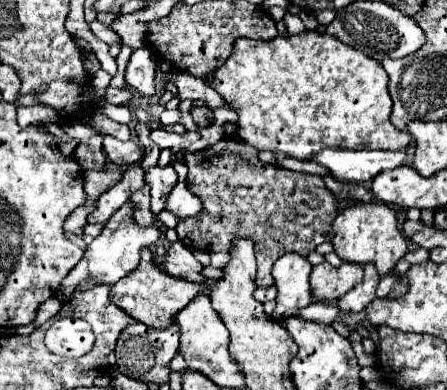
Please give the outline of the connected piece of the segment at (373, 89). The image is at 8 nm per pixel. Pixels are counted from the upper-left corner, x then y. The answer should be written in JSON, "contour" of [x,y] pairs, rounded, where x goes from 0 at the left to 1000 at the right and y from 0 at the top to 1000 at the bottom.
{"contour":[[[678,79],[664,90],[620,90],[606,105],[530,100],[512,151],[477,187],[472,223],[530,285],[535,351],[579,387],[633,392],[669,413],[691,413],[714,382],[888,382],[919,372],[915,341],[888,336],[875,310],[879,259],[866,233],[866,187],[848,156],[785,126],[736,85]]]}

